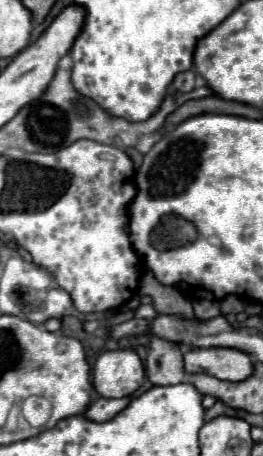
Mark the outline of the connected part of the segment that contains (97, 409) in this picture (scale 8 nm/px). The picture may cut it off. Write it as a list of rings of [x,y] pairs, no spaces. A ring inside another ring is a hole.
[[[124,396],[124,398],[96,398],[90,408],[86,410],[86,418],[90,420],[96,420],[96,422],[104,422],[104,420],[110,420],[114,414],[118,414],[124,406],[128,406],[130,402],[130,396]]]

